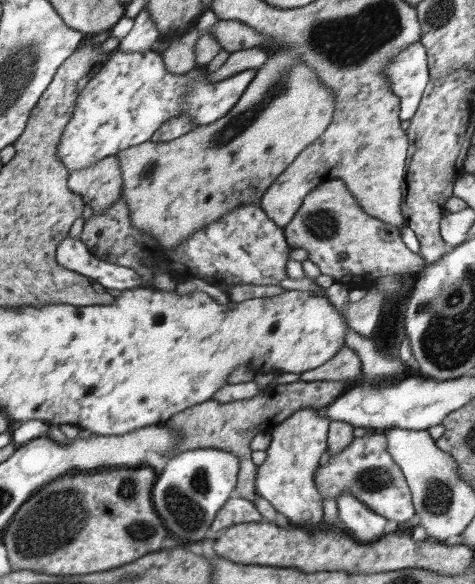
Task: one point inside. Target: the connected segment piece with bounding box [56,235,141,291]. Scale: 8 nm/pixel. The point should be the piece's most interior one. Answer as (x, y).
(72, 253)

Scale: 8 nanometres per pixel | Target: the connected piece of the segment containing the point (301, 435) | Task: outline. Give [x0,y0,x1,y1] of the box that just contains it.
[256,408,330,529]

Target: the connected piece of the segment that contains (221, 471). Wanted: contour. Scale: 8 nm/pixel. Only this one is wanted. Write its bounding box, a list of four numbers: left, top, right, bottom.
[152,448,239,542]

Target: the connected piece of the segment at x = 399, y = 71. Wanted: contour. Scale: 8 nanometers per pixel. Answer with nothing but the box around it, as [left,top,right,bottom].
[386,40,429,123]

